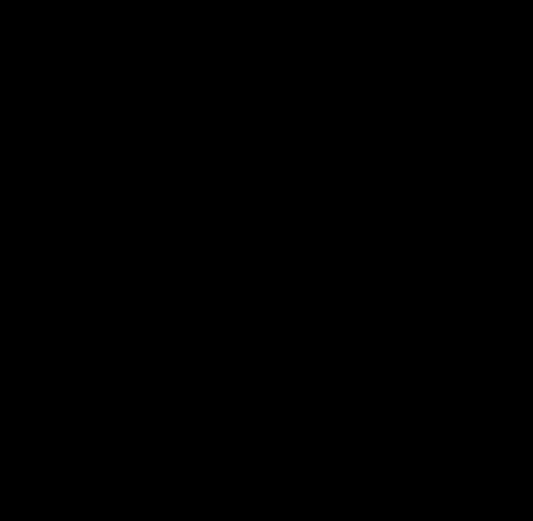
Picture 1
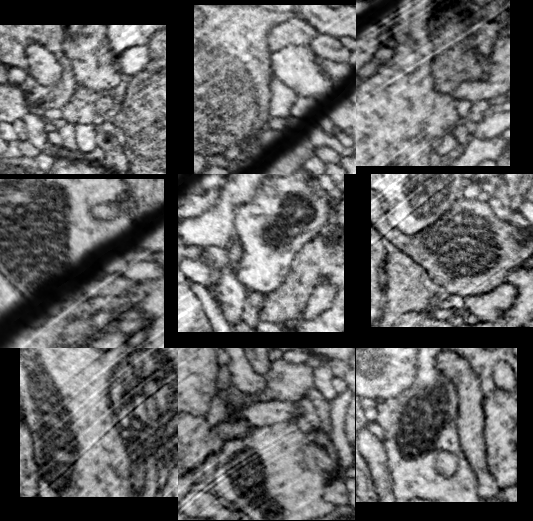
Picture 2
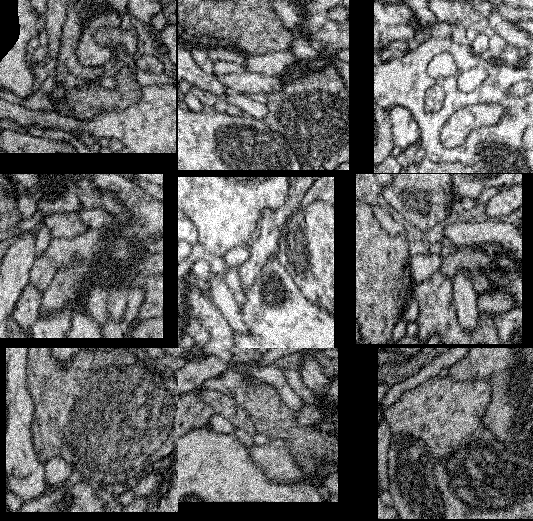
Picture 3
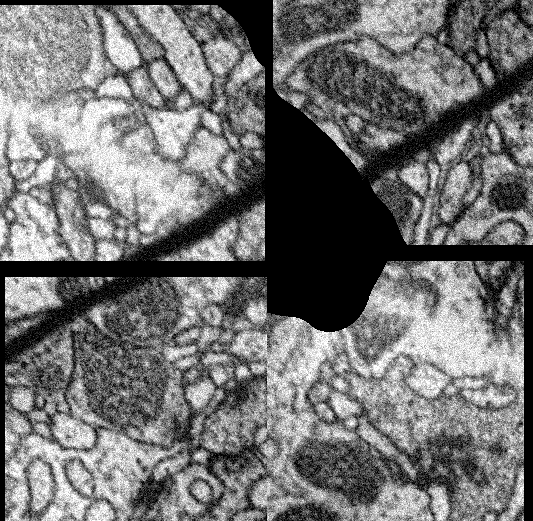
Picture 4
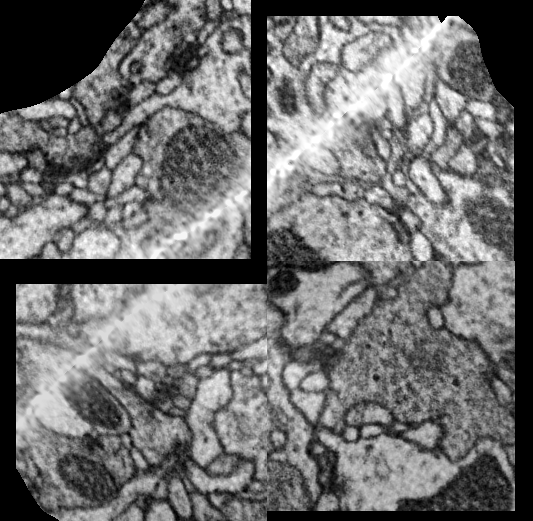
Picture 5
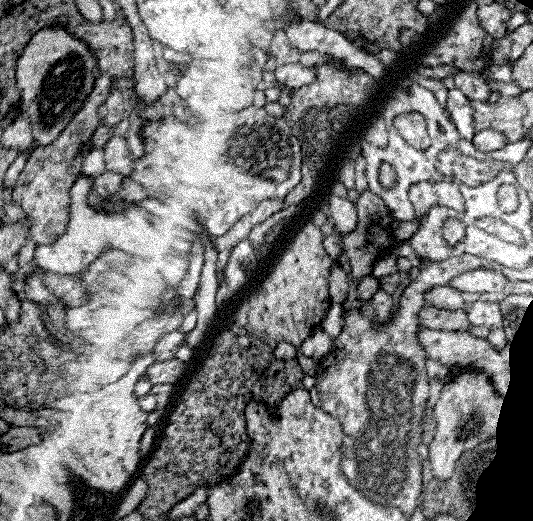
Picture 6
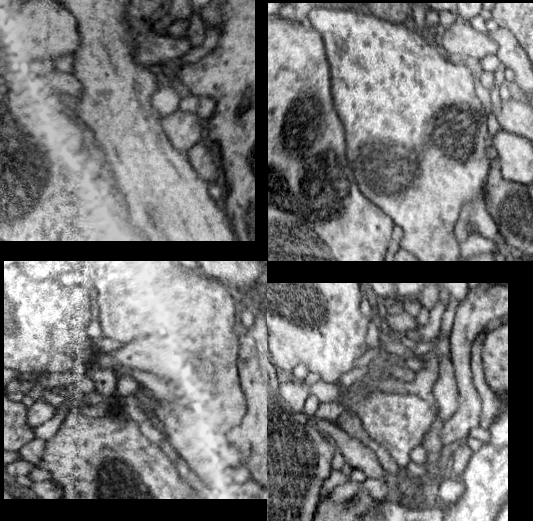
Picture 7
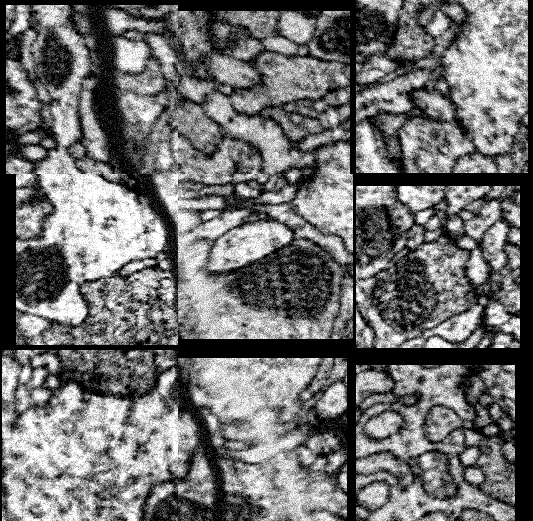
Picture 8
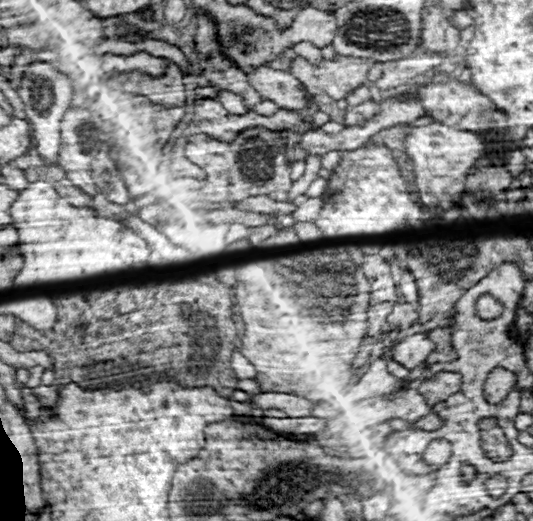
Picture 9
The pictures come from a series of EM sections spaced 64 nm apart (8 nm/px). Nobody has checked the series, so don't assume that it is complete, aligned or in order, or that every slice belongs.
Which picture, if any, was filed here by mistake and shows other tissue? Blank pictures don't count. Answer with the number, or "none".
7

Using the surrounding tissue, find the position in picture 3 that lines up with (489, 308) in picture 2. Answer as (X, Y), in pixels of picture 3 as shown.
(409, 122)

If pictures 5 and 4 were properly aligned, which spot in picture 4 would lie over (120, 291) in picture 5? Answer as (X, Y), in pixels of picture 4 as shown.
(225, 294)

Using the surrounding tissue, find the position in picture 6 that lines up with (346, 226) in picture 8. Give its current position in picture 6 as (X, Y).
(258, 186)

